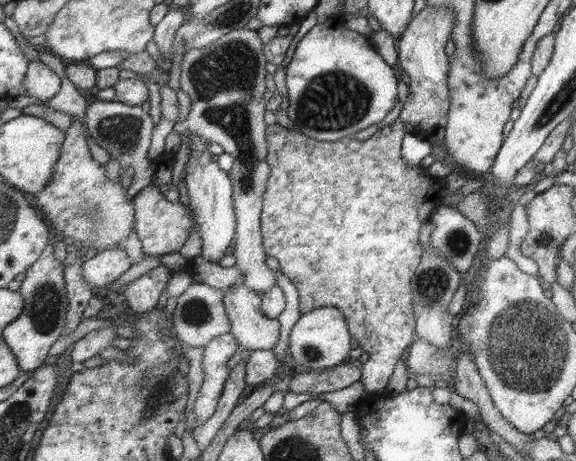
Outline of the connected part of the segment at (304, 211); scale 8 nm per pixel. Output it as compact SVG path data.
M396 119L366 140L351 136L336 142L314 140L278 123L267 125L270 174L261 210L265 253L278 260L284 276L298 289L301 315L324 307L338 308L344 314L357 347L364 351L360 381L370 394L385 390L398 360L414 342L416 318L410 282L424 252L420 244L421 228L445 198L440 191L442 178L432 176L426 168L411 167L403 160L404 123Z

